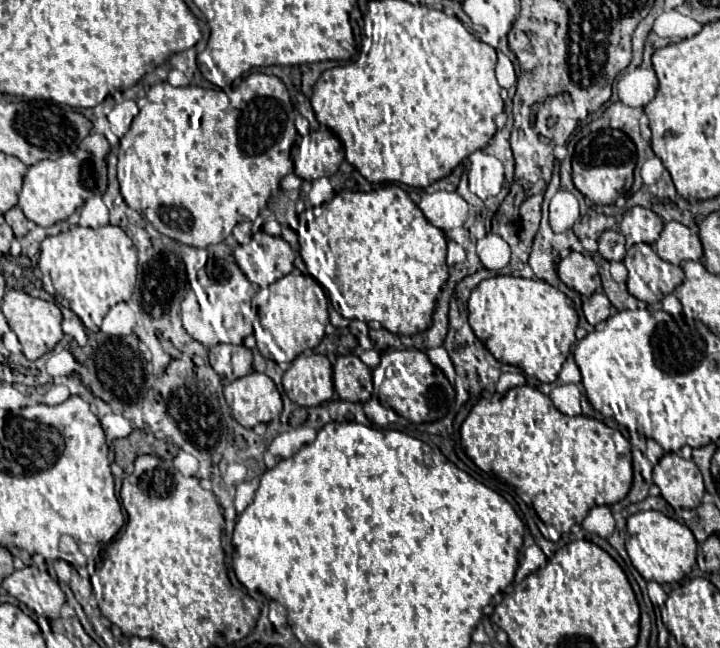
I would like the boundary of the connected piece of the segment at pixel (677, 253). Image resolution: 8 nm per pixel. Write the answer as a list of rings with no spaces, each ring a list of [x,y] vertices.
[[[678,221],[664,225],[654,249],[664,261],[672,265],[680,265],[682,261],[698,261],[702,257],[702,243],[698,235]]]

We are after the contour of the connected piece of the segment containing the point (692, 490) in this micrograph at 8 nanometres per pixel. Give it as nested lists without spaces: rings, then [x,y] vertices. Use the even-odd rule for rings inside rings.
[[[666,453],[656,463],[654,483],[674,509],[694,509],[704,495],[704,481],[696,463],[686,461],[676,453]]]

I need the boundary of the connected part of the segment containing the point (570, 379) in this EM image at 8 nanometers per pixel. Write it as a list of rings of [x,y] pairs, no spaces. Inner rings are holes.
[[[572,357],[566,359],[566,363],[564,363],[558,379],[560,379],[560,383],[580,383],[580,379],[582,379],[582,377],[580,377],[580,369],[578,369],[578,365],[574,363]]]

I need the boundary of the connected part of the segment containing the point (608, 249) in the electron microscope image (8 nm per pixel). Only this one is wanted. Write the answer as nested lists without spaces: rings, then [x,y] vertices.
[[[604,231],[598,239],[600,243],[600,255],[606,261],[622,261],[626,255],[626,247],[624,247],[624,237],[620,231]]]

